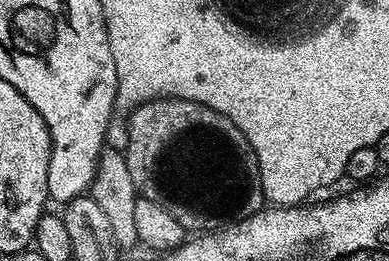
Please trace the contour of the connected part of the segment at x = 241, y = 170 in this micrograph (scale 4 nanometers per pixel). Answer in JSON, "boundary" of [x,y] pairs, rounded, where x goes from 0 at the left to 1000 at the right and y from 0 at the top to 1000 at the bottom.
{"boundary":[[[398,372],[393,387],[368,387],[362,402],[352,402],[347,418],[326,437],[326,448],[329,567],[316,575],[314,590],[332,632],[334,674],[352,743],[360,755],[386,762],[386,778],[406,778],[406,793],[427,793],[427,808],[437,808],[437,824],[447,824],[447,839],[458,839],[458,854],[468,854],[473,881],[542,885],[573,877],[581,862],[609,862],[622,839],[632,839],[643,824],[661,816],[668,801],[681,797],[684,774],[679,766],[679,736],[674,732],[674,686],[668,682],[663,609],[653,594],[653,579],[643,563],[632,517],[622,517],[617,490],[581,441],[571,441],[519,395],[499,395],[496,387],[458,379],[455,372]]]}

